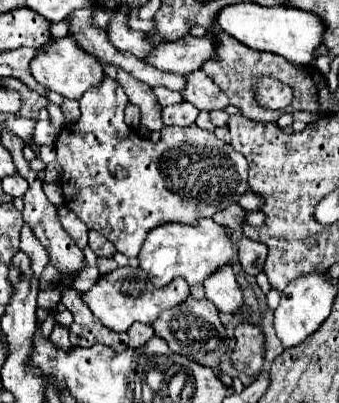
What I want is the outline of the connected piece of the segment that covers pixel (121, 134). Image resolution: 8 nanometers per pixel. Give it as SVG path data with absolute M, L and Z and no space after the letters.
M105 77L105 81L85 91L81 97L81 117L63 125L57 137L57 161L63 167L59 179L67 207L89 227L107 237L115 249L127 257L137 257L145 235L165 223L195 225L201 217L213 217L217 211L233 205L249 189L247 187L247 161L229 143L217 139L211 131L197 125L165 127L157 143L141 137L123 121L123 109L129 103L123 87Z

